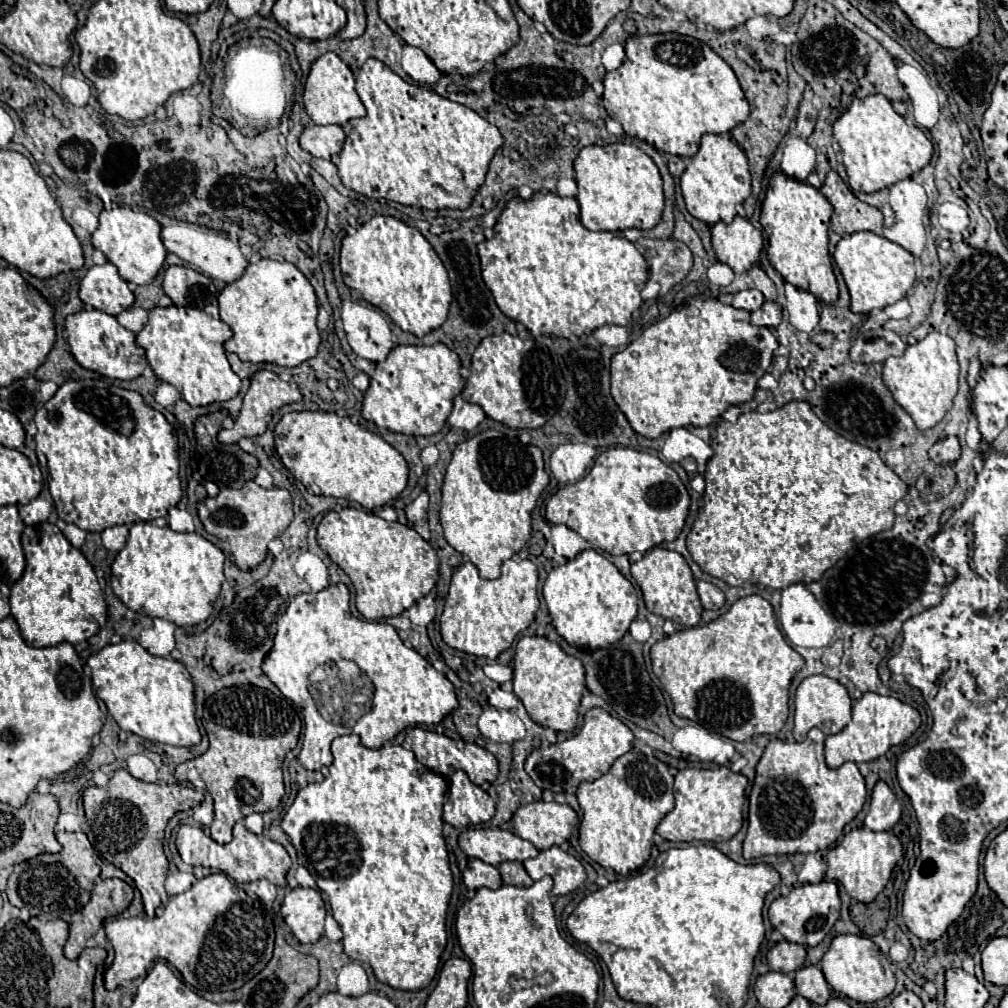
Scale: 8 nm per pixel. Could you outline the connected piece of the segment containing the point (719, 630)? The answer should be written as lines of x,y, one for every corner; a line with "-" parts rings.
760,595
738,599
728,613
720,615
712,623
682,629
672,637
654,643
650,657
654,675
662,681
664,689
672,697
674,713
732,741
746,741
754,735
778,733
784,727
788,719
788,689
792,677
804,665
802,655
796,653
782,637
774,617
774,607

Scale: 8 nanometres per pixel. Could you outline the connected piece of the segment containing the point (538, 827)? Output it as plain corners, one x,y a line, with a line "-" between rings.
534,801
528,805
522,805
516,809
512,817
514,833
526,841
530,841
536,849
550,849
552,845
562,845
570,839
574,827
578,827
578,815
570,805
562,803
546,803
546,801

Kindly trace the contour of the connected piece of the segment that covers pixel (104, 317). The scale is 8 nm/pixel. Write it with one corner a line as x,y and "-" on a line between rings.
82,309
66,317
64,323
68,331
68,343
74,359
92,371
98,371
110,379
136,379
146,369
148,361
144,349
136,345
136,335
124,329
114,315
108,315
98,309

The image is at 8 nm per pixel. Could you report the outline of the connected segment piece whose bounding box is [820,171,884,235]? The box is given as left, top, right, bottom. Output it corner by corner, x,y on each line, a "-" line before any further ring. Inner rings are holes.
830,171
826,175
826,181
820,191
834,207
832,229
838,235
848,235
856,231
872,231
876,235
882,235
882,213
876,207
860,201
836,171

